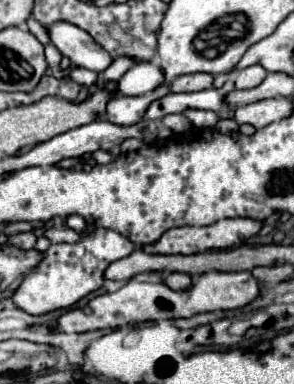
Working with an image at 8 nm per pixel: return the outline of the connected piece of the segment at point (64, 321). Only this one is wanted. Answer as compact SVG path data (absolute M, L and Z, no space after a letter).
M204 272L192 276L192 288L188 290L170 290L166 284L126 284L116 292L100 294L88 302L86 308L66 310L56 318L50 328L58 332L88 332L96 328L120 328L126 324L162 320L162 318L188 318L198 312L212 310L234 310L250 304L260 292L260 284L250 272Z

